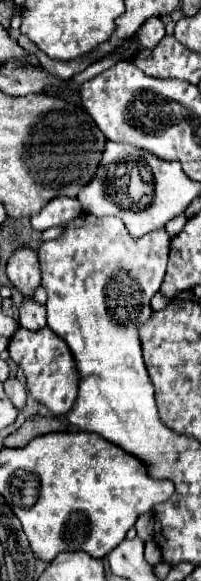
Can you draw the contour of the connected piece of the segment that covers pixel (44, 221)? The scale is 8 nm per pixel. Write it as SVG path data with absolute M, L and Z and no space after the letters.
M56 196L54 200L50 200L50 204L46 204L40 214L36 214L32 218L32 228L38 232L44 232L52 226L64 226L70 220L78 218L80 214L80 204L76 198L68 198L68 196Z

